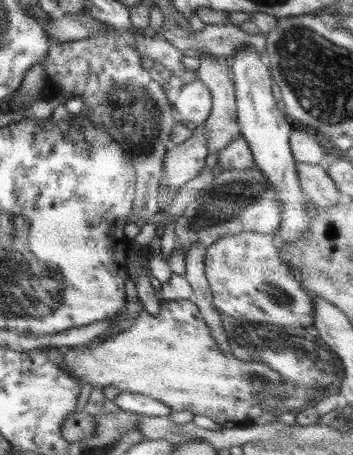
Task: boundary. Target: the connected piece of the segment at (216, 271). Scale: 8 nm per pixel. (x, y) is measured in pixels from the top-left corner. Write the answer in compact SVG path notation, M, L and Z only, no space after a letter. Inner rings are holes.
M242 231L237 235L227 235L218 239L215 243L206 247L206 254L204 255L204 271L206 272L206 278L209 282L212 291L212 302L217 309L226 313L227 316L235 317L238 320L247 320L257 322L261 324L275 324L282 327L312 327L314 325L314 311L315 306L312 297L303 289L303 285L297 278L296 274L290 269L285 262L280 259L279 248L277 248L277 242L274 233L257 233L256 231Z

